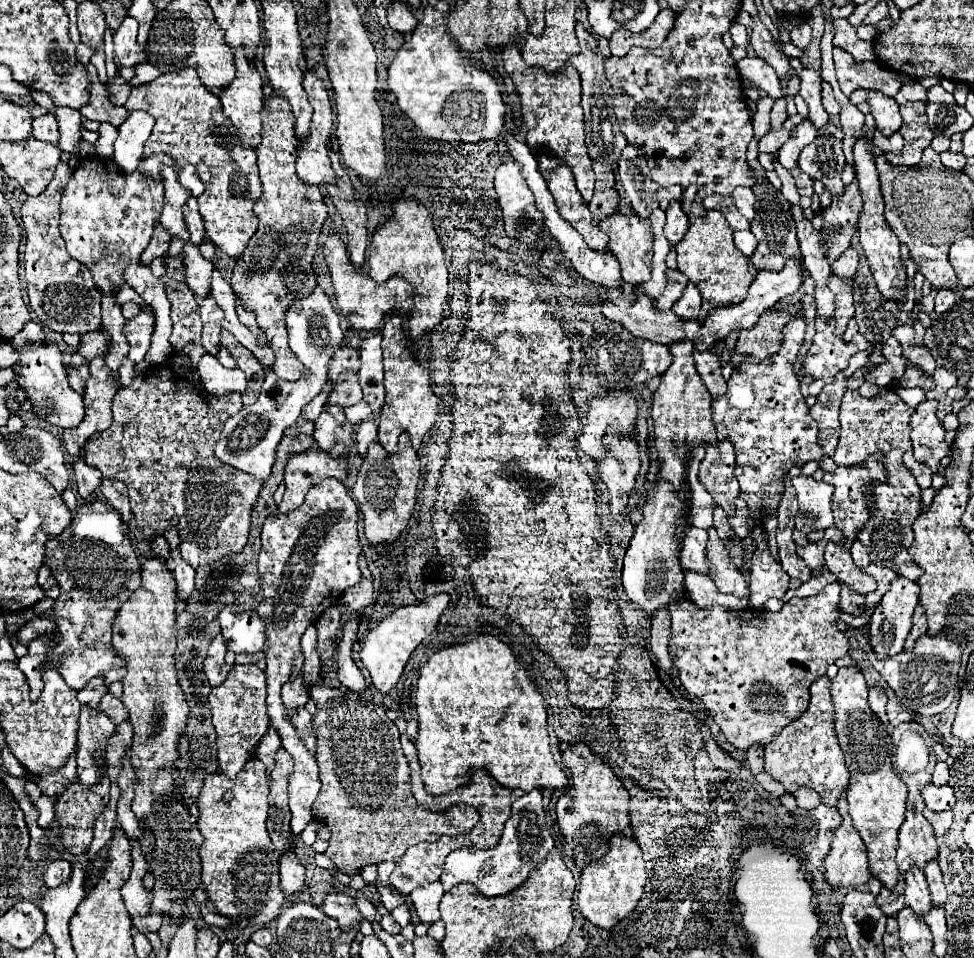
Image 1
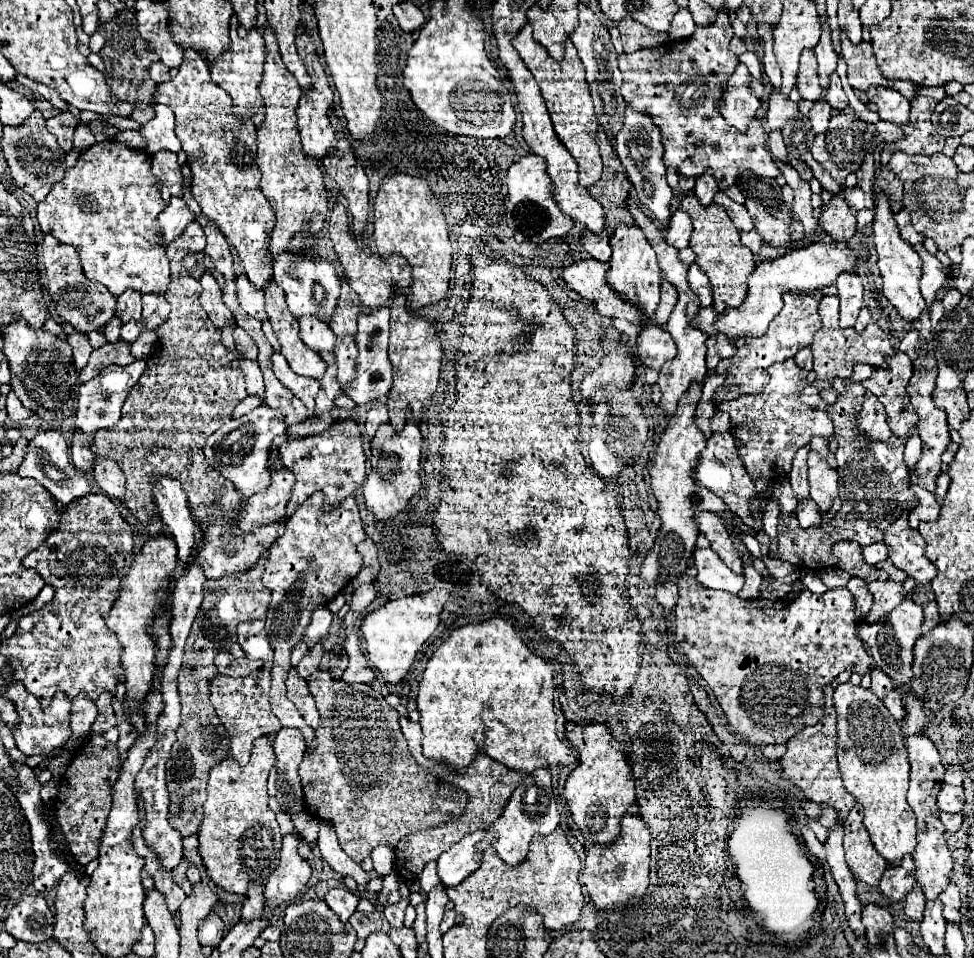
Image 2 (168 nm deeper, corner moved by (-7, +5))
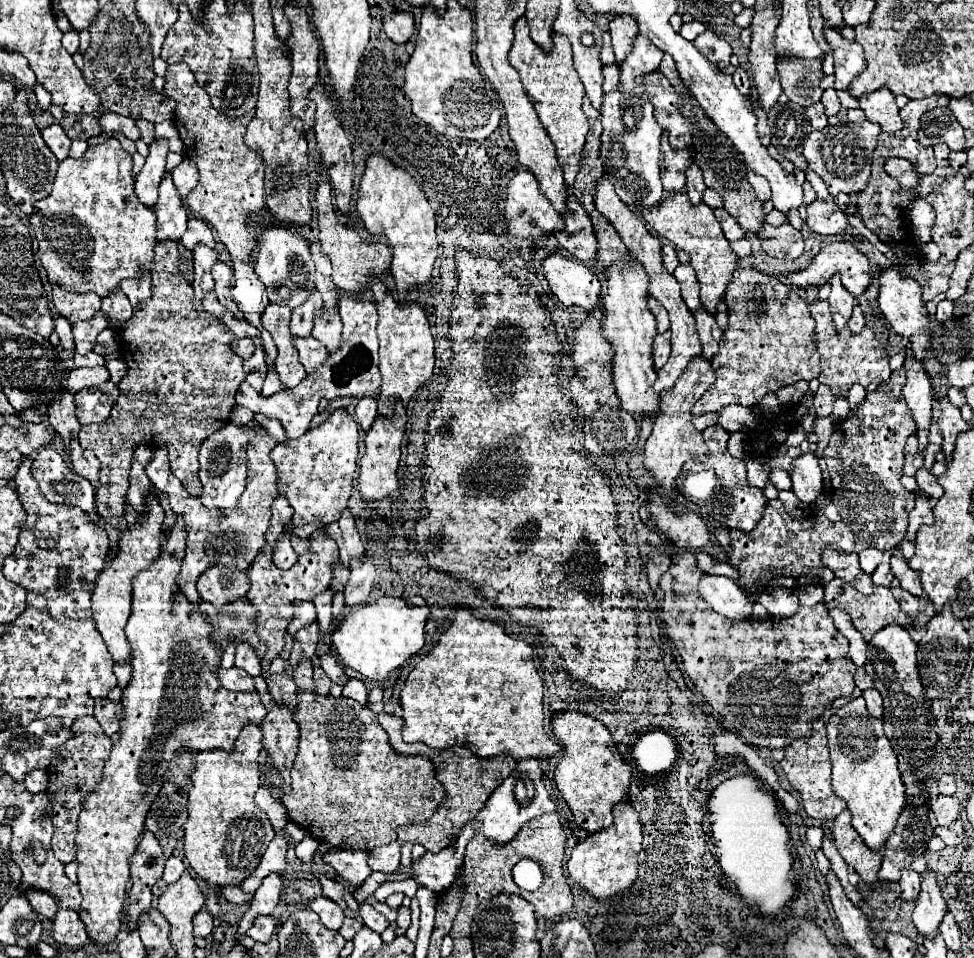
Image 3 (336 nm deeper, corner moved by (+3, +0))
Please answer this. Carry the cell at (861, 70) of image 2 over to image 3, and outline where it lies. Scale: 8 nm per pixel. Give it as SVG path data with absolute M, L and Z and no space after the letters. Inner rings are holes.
M835 29L825 31L827 43L835 53L835 89L849 89L855 75L863 71L865 53L855 41L843 39Z

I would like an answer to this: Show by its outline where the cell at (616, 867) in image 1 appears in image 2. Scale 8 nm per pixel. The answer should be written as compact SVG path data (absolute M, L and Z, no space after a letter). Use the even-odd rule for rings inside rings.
M625 814L621 820L621 834L615 842L595 844L591 850L587 850L579 880L587 888L591 902L599 910L613 910L615 906L621 906L631 898L641 898L645 894L651 874L649 840L651 834L647 824L635 814Z

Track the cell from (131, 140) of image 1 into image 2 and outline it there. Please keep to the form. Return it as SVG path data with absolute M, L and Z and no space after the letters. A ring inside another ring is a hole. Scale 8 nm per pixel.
M157 104L155 106L155 116L139 128L139 134L147 140L147 146L143 148L143 152L147 152L147 154L155 154L159 150L179 152L181 142L177 140L173 130L175 130L173 112L167 106Z

